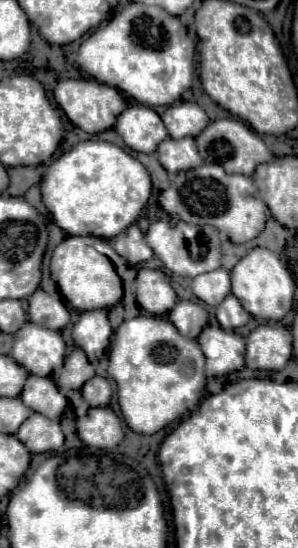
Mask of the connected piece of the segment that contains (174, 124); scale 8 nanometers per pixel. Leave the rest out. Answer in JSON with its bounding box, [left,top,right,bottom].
[161,102,209,138]

